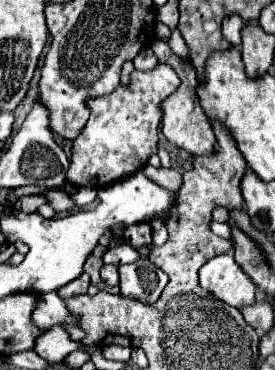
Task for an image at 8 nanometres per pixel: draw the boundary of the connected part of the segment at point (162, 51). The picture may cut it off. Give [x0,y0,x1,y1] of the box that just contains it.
[152,40,216,154]

